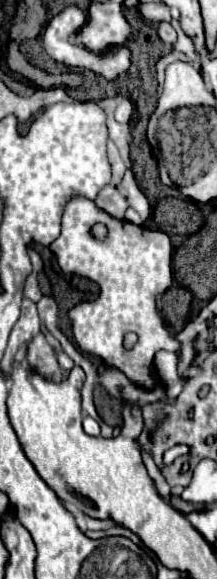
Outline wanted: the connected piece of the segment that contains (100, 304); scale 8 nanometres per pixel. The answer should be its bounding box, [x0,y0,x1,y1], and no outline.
[49,197,179,387]

